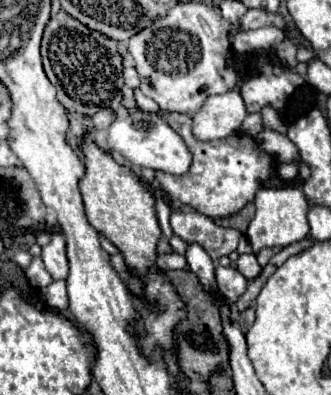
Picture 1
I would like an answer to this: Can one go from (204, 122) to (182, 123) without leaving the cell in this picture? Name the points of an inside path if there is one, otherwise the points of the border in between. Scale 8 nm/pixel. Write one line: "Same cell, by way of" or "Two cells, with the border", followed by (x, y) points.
Two cells, with the border (191, 115), (193, 120), (192, 132), (198, 140), (216, 141), (227, 138), (228, 136), (233, 136), (234, 134), (241, 133)

